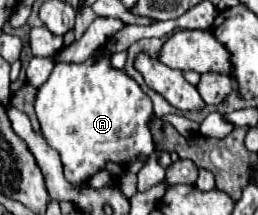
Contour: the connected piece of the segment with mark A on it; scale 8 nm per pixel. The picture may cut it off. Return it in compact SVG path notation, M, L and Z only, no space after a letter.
M103 49L81 65L57 63L47 83L39 87L35 111L43 137L61 155L67 181L83 181L105 169L109 161L119 165L145 161L155 151L149 127L151 99L125 71L111 67Z

